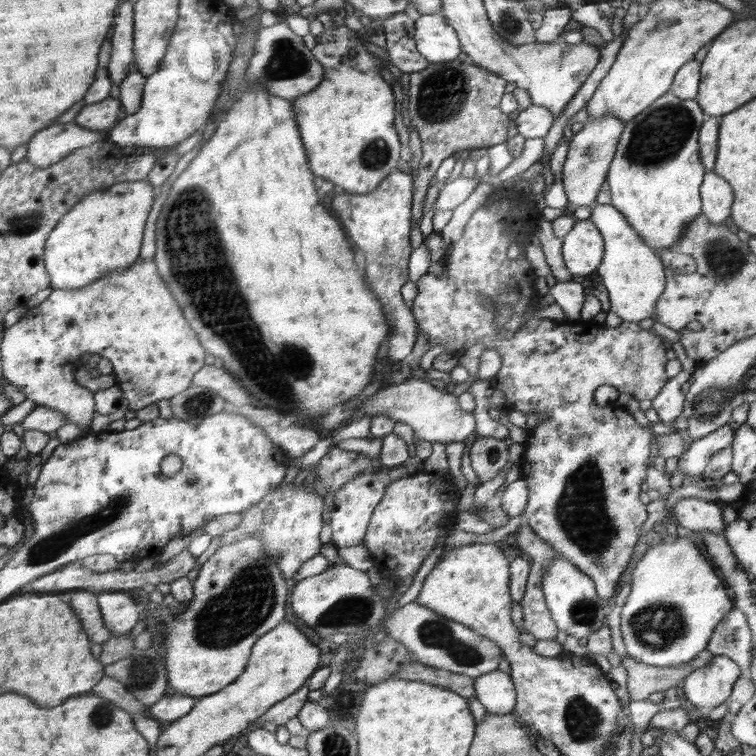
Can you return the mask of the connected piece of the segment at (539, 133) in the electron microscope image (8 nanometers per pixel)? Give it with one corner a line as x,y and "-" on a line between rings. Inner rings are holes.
532,103
528,108
520,111
514,122
518,132
524,138
543,138
548,134
554,121
553,112
548,107

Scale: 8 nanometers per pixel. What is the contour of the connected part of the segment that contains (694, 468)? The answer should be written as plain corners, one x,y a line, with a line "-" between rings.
727,423
714,433
694,441
688,451
684,451
678,457
678,469
682,469
684,475
689,477
703,475
711,456
715,452
731,446
734,434
735,430

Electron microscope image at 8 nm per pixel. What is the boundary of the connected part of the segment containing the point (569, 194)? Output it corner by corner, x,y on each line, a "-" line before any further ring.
613,114
598,118
588,118
582,131
574,134
569,142
569,152
563,167
563,185
566,197
574,208
592,206
609,173
610,163
615,155
617,144
626,122

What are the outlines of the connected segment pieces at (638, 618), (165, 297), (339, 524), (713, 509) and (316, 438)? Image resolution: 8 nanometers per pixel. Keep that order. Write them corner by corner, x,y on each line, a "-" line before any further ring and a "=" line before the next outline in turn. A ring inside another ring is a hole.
686,537
648,549
631,577
632,592
620,613
620,630
628,656
640,663
681,667
690,662
705,650
714,628
735,606
712,564
=
138,260
138,264
128,270
107,272
105,277
82,288
53,289
42,304
29,309
18,323
9,328
3,339
2,354
8,383
20,386
20,392
38,405
64,412
70,423
80,428
90,427
94,422
93,393
78,384
70,376
70,371
72,364
93,353
112,360
117,382
130,401
130,410
135,412
185,392
193,384
193,376
204,366
206,356
206,350
196,340
196,332
190,330
178,302
162,282
152,260
=
366,471
333,493
334,506
332,506
331,511
330,528
332,528
331,542
336,548
362,545
364,534
369,530
368,526
374,508
377,508
383,499
384,488
386,488
386,484
382,480
378,480
376,474
=
688,497
678,500
670,511
673,520
693,532
710,531
710,534
722,534
727,526
722,519
722,510
716,502
=
270,426
266,428
266,436
276,446
286,450
293,459
301,458
305,452
320,442
320,436
314,430
302,426
290,426
290,428

